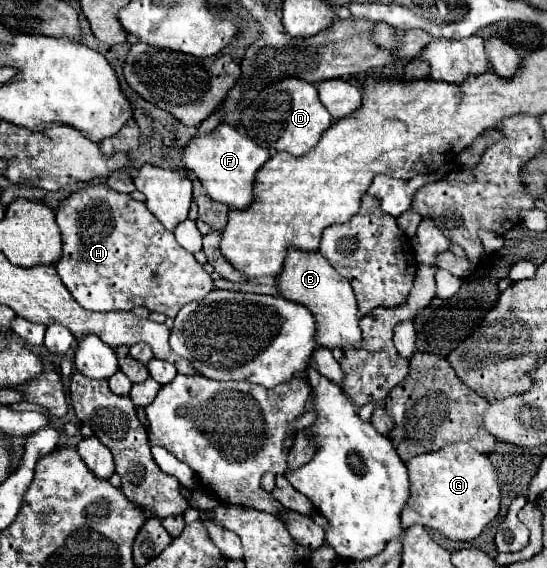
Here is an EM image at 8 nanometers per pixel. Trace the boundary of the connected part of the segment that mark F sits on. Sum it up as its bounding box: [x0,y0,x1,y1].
[182,123,268,209]

